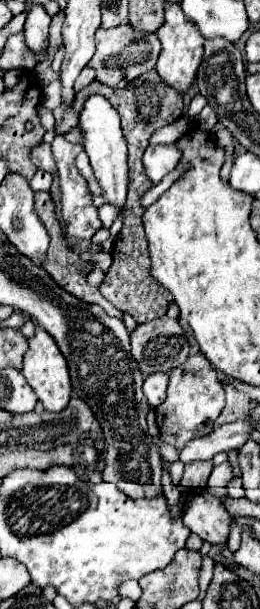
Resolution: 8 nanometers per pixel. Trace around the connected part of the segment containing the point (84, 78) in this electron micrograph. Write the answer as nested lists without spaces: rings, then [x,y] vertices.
[[[84,67],[82,69],[82,73],[78,75],[78,79],[76,79],[76,83],[74,83],[74,91],[78,93],[78,91],[82,91],[86,85],[90,85],[94,81],[94,73],[92,73],[92,69],[90,67]]]

